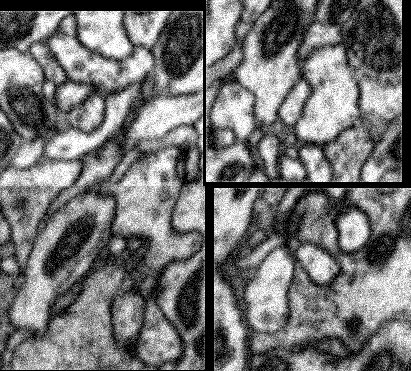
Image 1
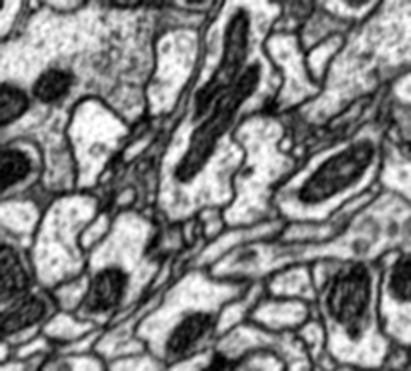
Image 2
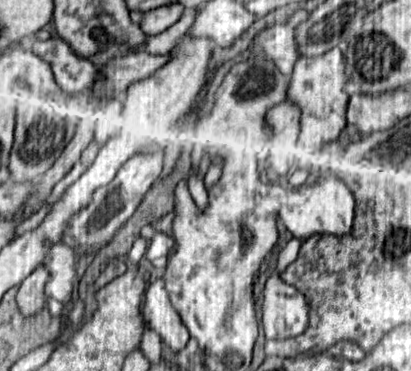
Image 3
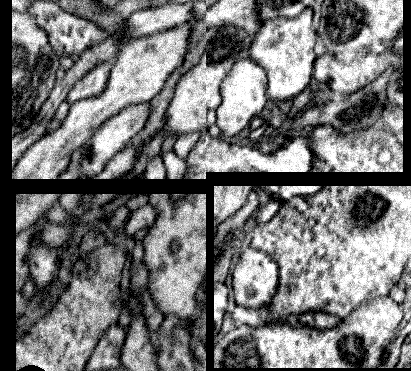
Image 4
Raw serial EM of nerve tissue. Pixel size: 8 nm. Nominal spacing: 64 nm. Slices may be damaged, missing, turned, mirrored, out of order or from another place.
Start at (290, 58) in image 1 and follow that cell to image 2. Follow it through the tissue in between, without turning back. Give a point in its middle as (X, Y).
(121, 267)

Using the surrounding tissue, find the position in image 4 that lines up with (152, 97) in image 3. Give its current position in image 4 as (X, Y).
(141, 57)

